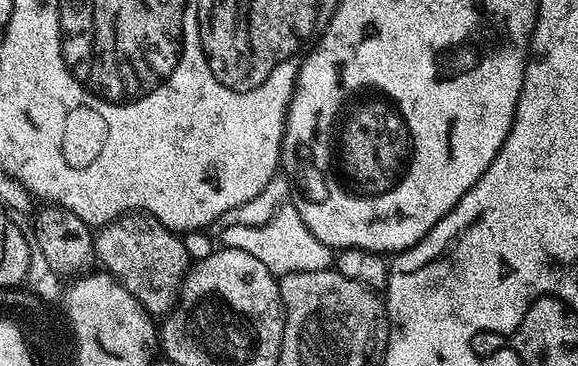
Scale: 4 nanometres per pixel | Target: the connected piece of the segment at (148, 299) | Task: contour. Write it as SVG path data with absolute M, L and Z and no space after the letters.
M129 213L104 224L95 232L96 258L147 309L153 317L167 316L180 298L180 287L188 274L188 247L177 232L147 213Z

